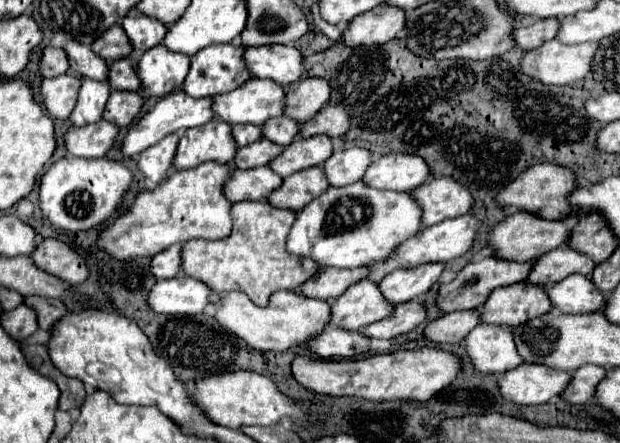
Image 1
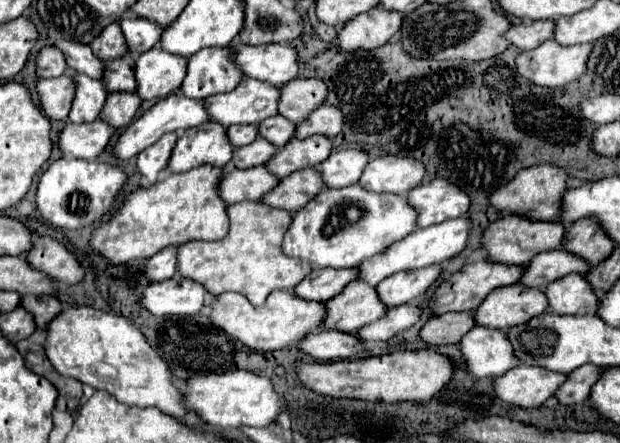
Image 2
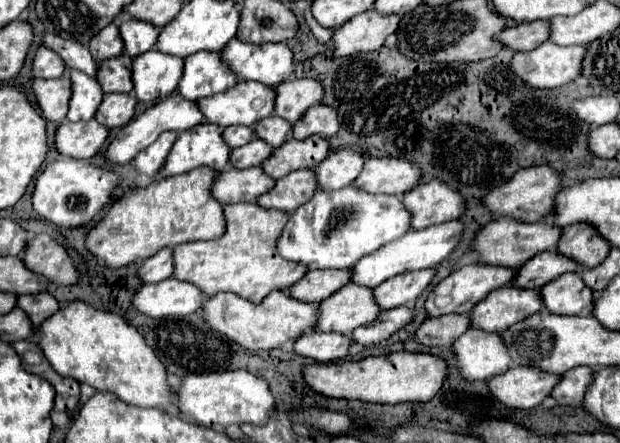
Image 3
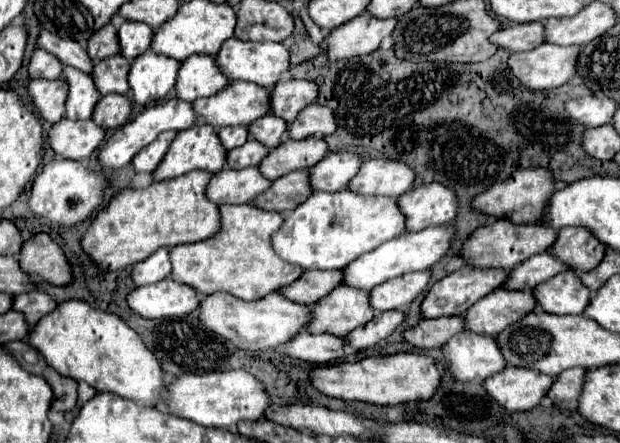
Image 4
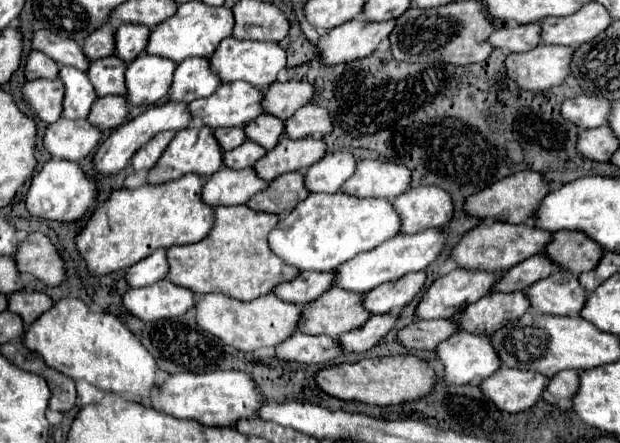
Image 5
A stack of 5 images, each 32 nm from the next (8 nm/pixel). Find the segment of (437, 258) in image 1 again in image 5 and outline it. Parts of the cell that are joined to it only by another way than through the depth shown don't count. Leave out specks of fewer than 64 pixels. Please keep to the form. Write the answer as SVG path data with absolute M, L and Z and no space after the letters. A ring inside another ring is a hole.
M430 228L430 230L418 232L414 236L396 234L394 238L376 246L374 250L360 252L352 260L346 260L346 264L340 264L334 270L334 284L332 286L348 290L348 292L368 292L370 288L376 288L384 282L398 280L398 276L424 270L428 264L432 264L436 260L442 246L444 246L444 234L438 228Z

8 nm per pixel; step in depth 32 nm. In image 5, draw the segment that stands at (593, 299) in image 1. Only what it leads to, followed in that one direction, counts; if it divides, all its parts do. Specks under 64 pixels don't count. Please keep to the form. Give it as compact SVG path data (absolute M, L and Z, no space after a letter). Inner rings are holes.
M558 270L548 278L530 284L524 294L534 312L554 316L578 314L586 300L586 290L582 290L578 278L566 270Z

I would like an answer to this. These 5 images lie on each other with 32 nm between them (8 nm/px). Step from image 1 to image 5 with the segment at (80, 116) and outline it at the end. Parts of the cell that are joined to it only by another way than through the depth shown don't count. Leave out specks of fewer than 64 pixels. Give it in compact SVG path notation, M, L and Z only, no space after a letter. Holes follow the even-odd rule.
M60 66L58 78L64 84L64 118L86 118L90 104L96 100L94 88L90 88L90 80L86 80L86 74L82 70L70 68L70 66Z

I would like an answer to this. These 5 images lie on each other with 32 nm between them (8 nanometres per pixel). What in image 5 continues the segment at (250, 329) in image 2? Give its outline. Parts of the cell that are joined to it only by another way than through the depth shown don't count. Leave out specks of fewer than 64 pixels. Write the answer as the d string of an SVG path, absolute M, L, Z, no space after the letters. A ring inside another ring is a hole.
M212 292L212 294L204 294L194 304L194 320L204 332L210 332L212 336L220 338L224 344L244 352L276 346L278 342L282 342L286 336L294 332L298 324L298 316L300 316L298 306L284 302L274 294L266 294L250 302L240 302L220 292Z

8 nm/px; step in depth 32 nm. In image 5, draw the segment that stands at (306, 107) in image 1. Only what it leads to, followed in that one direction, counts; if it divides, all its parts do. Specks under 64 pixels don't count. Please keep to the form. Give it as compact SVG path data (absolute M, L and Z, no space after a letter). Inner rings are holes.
M298 80L274 82L264 90L262 110L280 120L286 120L300 106L304 106L312 100L312 92L314 92L314 88L306 82L298 82Z

